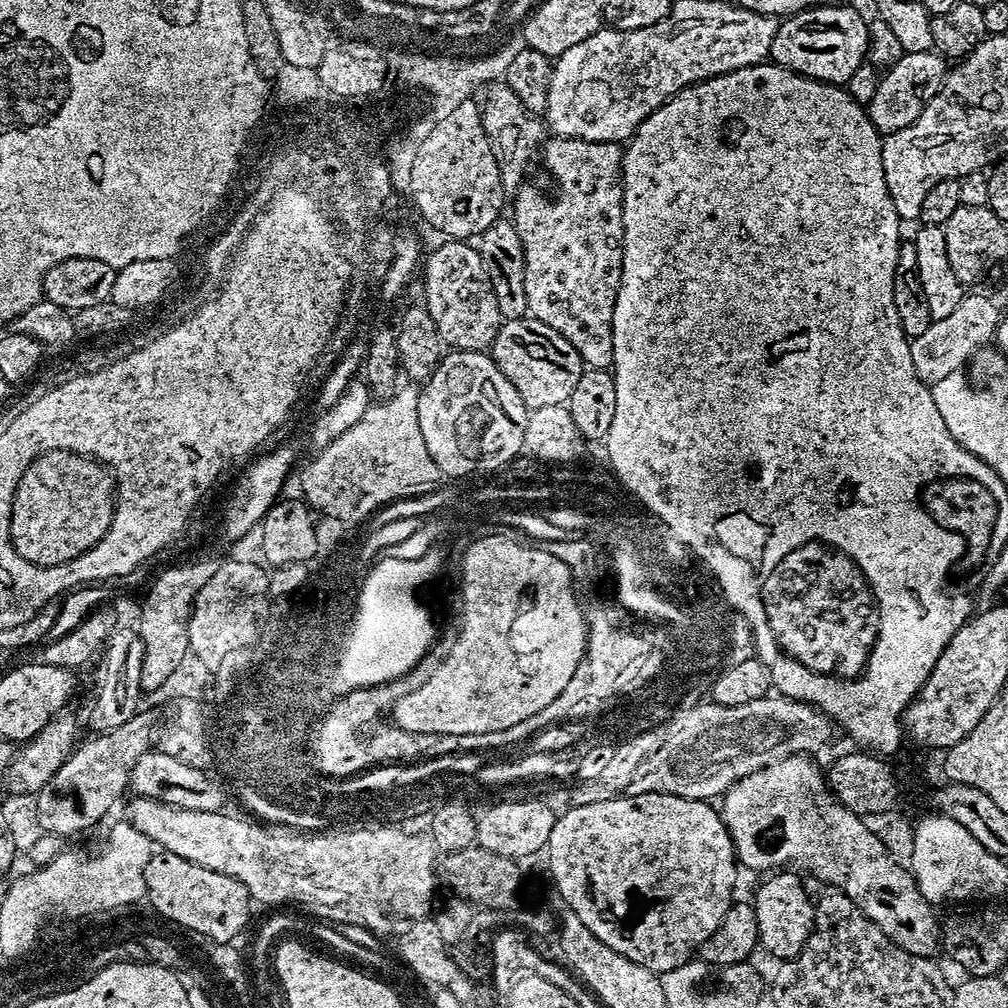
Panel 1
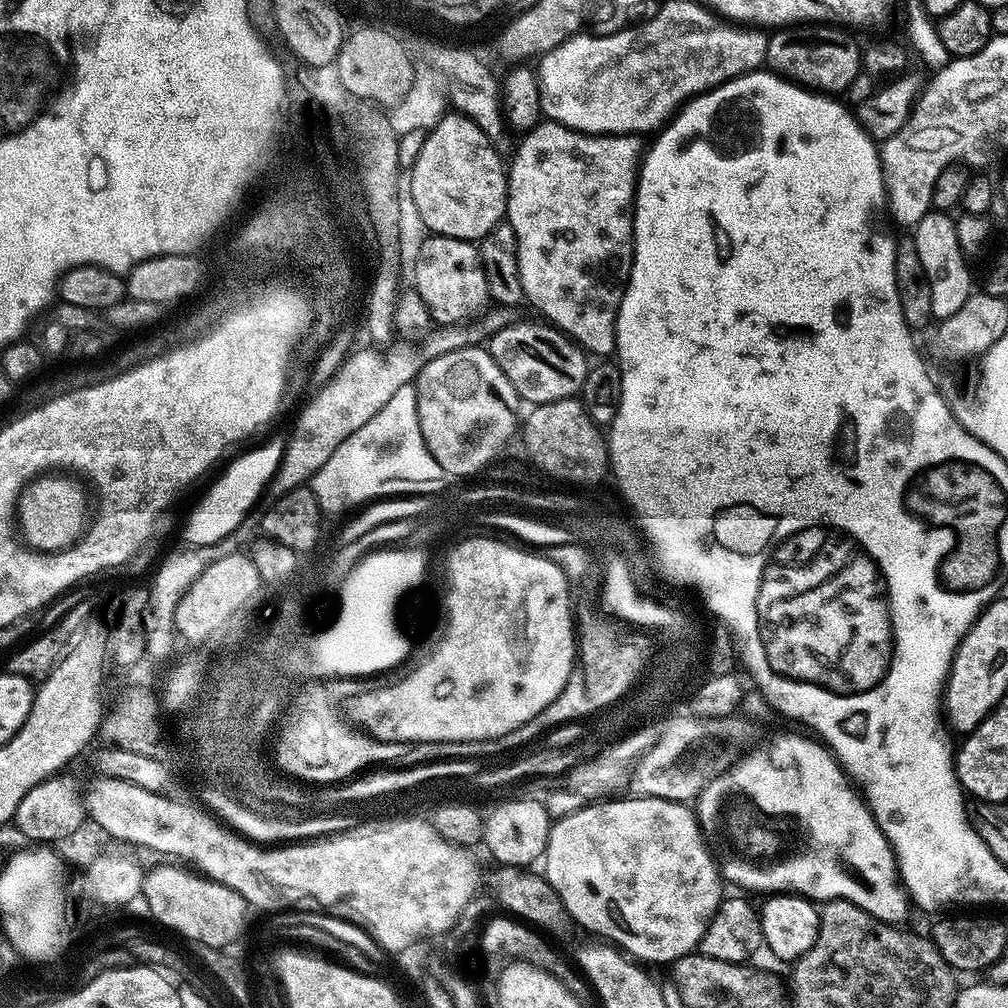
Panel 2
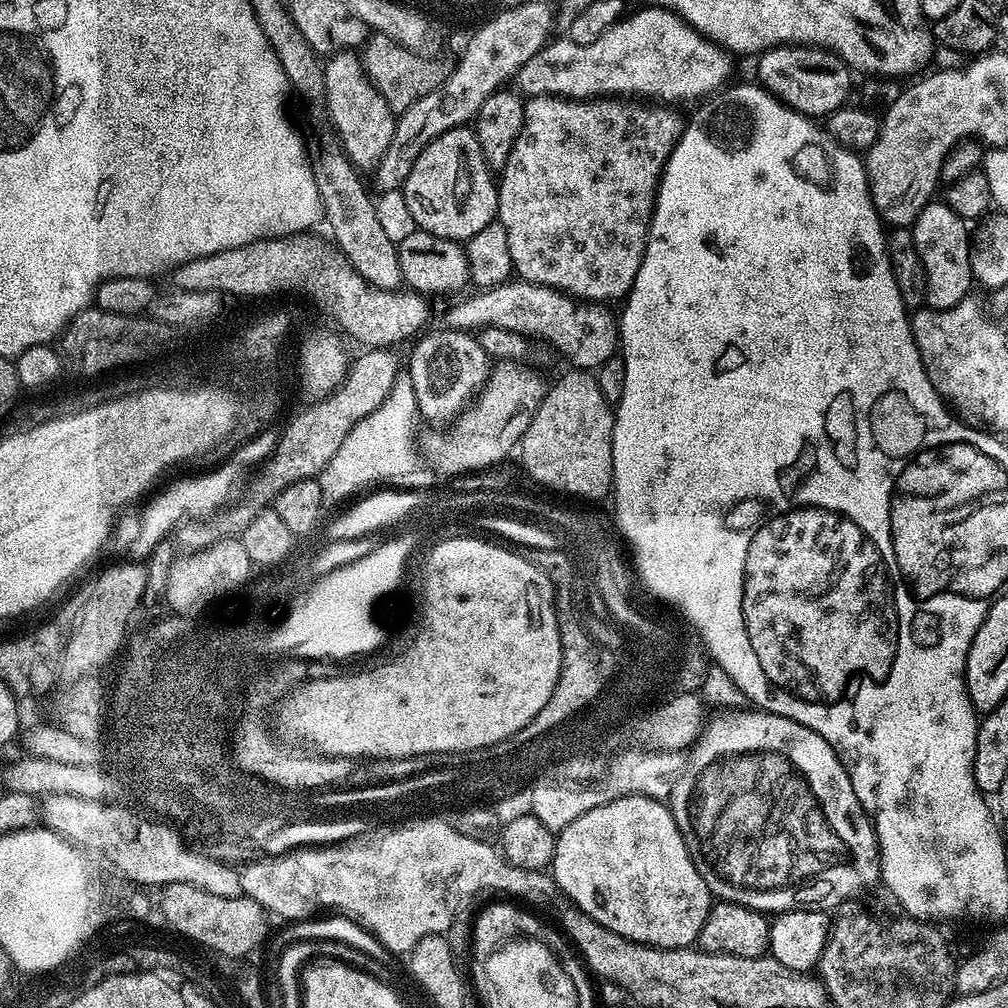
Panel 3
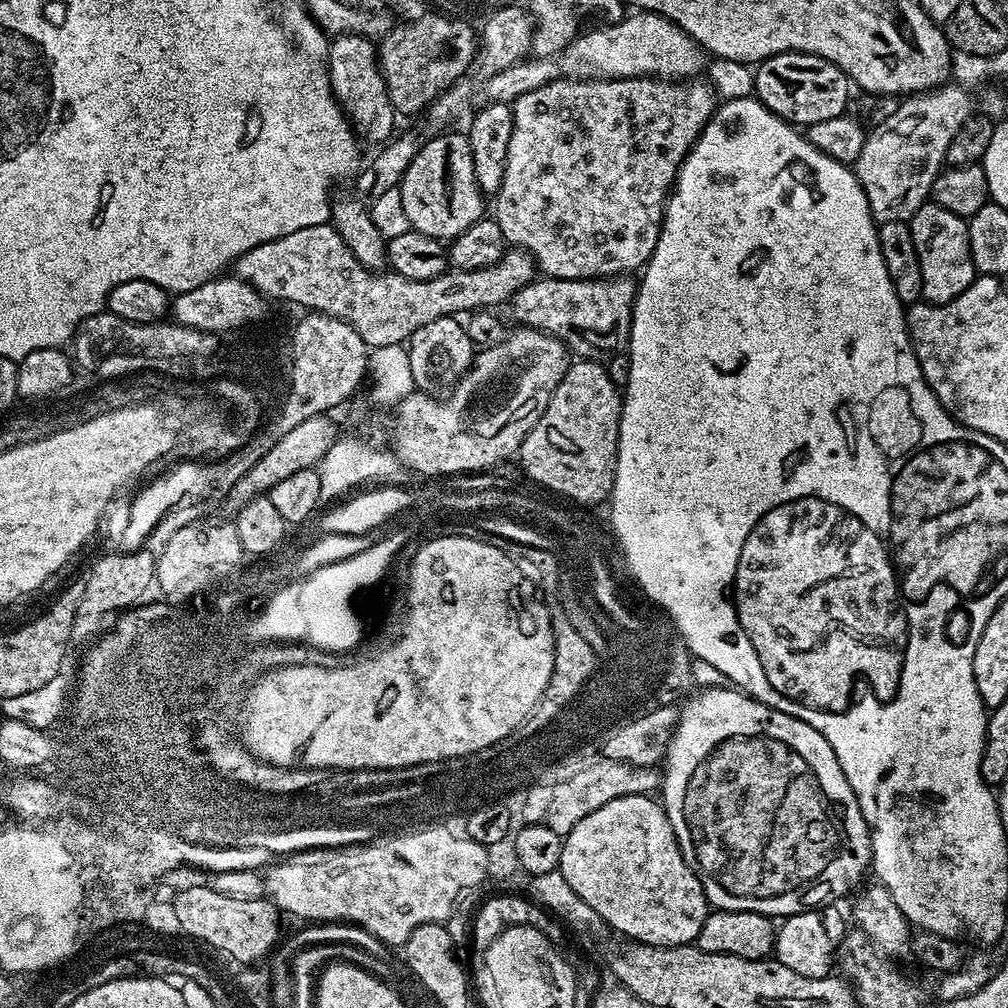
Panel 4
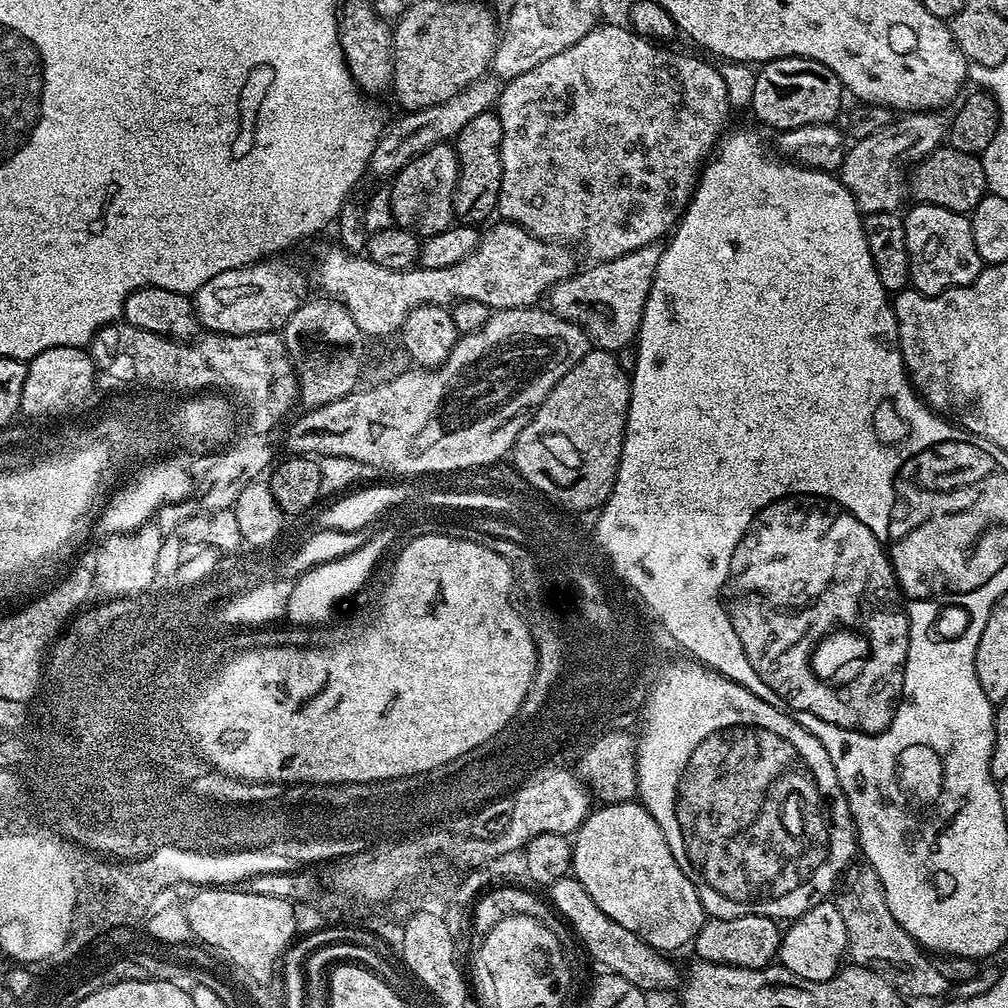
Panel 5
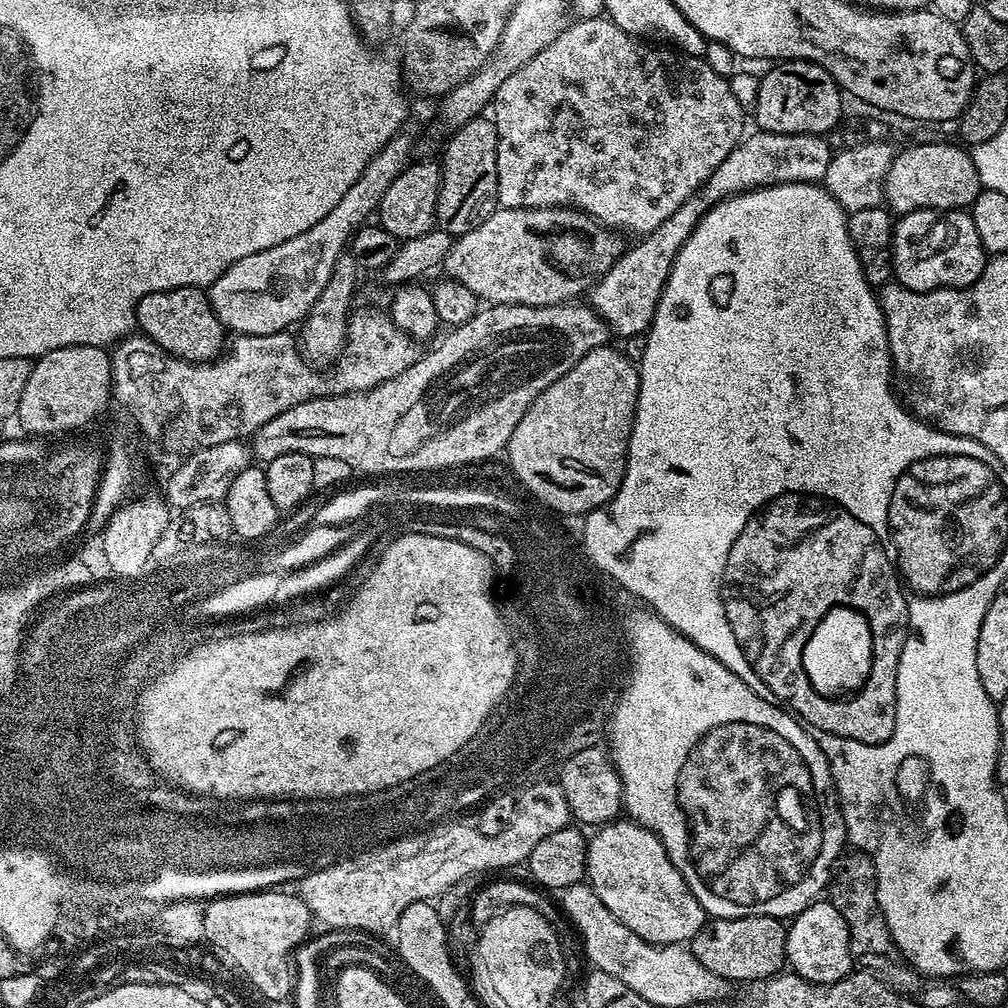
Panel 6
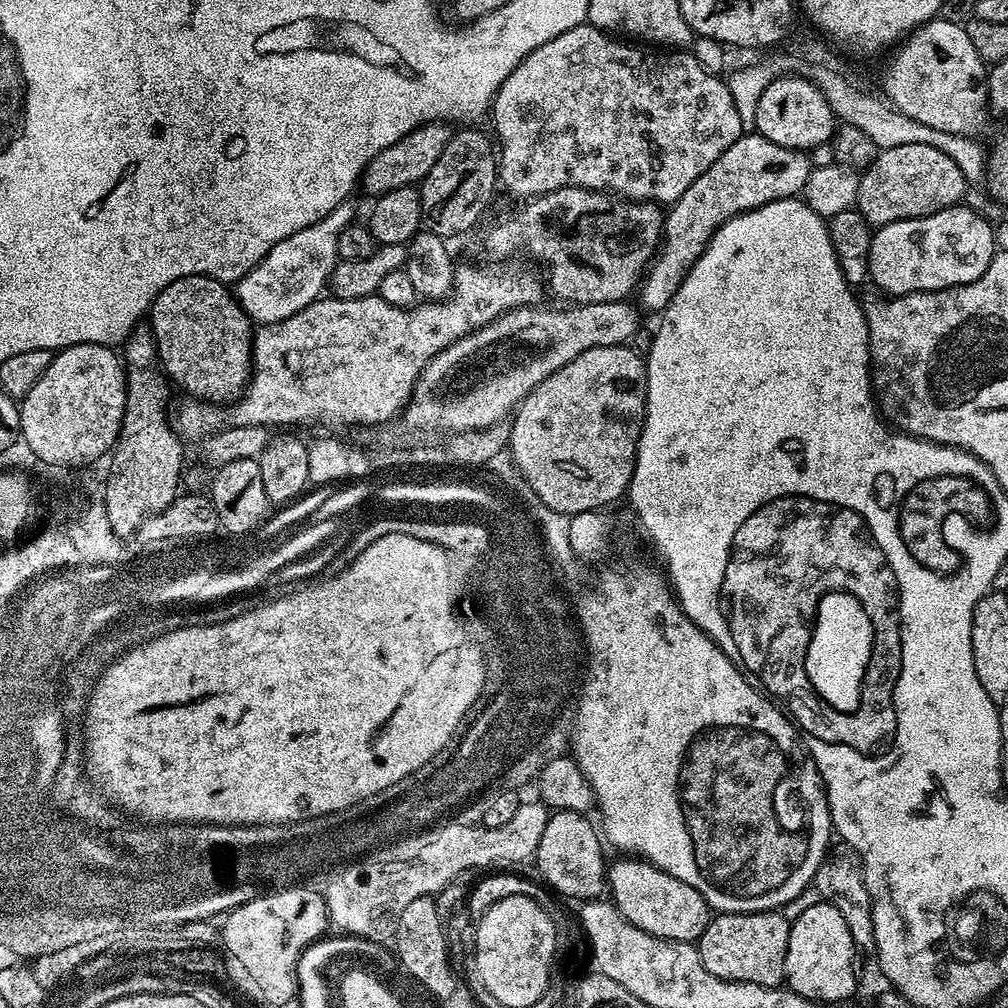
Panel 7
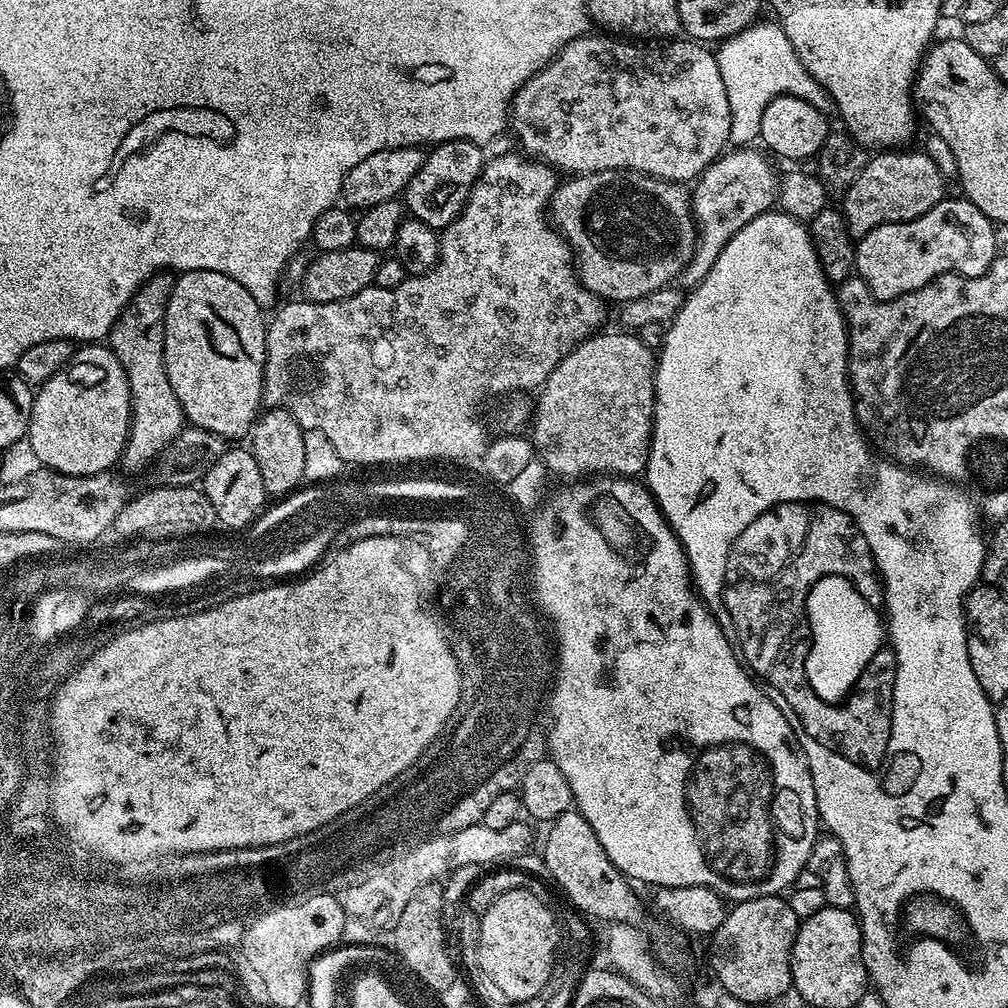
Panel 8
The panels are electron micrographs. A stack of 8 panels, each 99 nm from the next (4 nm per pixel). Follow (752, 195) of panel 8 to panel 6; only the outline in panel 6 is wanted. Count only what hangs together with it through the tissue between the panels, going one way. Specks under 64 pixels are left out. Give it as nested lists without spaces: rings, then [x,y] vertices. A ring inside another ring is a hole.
[[[763,130],[745,135],[700,187],[662,226],[647,233],[636,245],[625,247],[624,252],[600,275],[590,289],[590,306],[608,323],[617,337],[642,336],[652,326],[652,319],[668,281],[670,270],[682,246],[690,238],[698,222],[721,200],[753,188],[768,188],[772,184],[820,184],[834,155],[834,148],[820,134],[778,134]]]

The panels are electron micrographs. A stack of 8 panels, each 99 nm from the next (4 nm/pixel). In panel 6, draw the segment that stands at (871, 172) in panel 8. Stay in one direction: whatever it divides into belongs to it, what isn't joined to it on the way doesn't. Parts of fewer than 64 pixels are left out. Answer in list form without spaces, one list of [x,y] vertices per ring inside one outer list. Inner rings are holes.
[[[916,144],[905,152],[897,151],[884,179],[883,203],[896,214],[971,209],[982,185],[971,151],[956,144]]]

